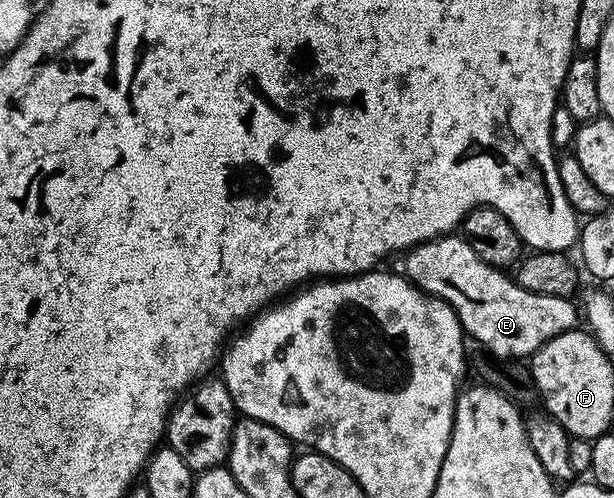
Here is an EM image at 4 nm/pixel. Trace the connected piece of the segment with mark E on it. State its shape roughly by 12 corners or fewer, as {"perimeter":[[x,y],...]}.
{"perimeter":[[462,235],[393,268],[444,300],[490,355],[519,362],[580,327],[574,299],[533,294]]}

